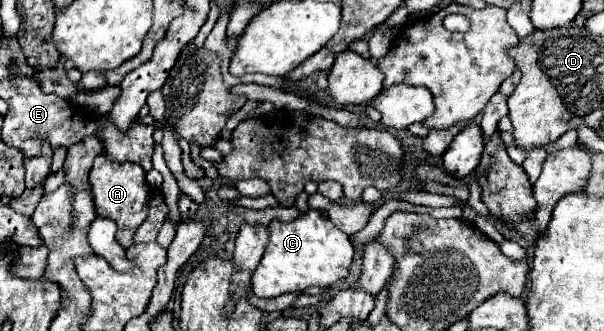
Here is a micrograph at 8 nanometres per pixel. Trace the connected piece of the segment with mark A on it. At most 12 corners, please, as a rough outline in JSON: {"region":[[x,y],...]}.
{"region":[[100,154],[90,170],[98,216],[130,248],[148,216],[146,172]]}

